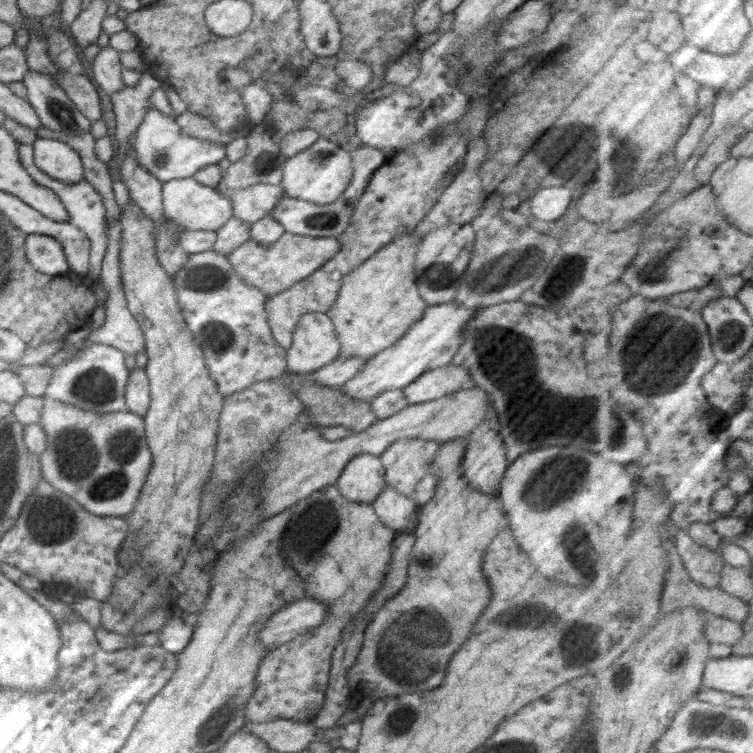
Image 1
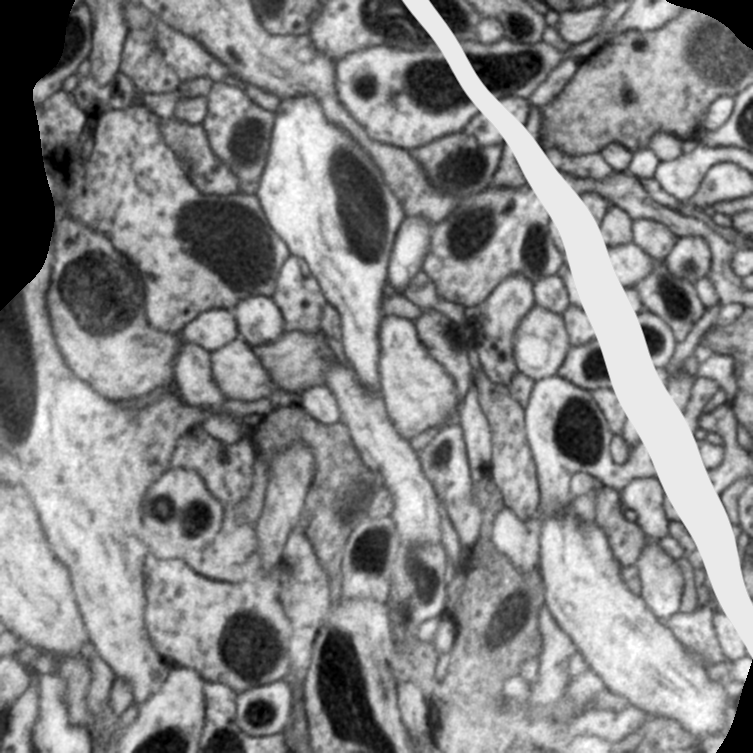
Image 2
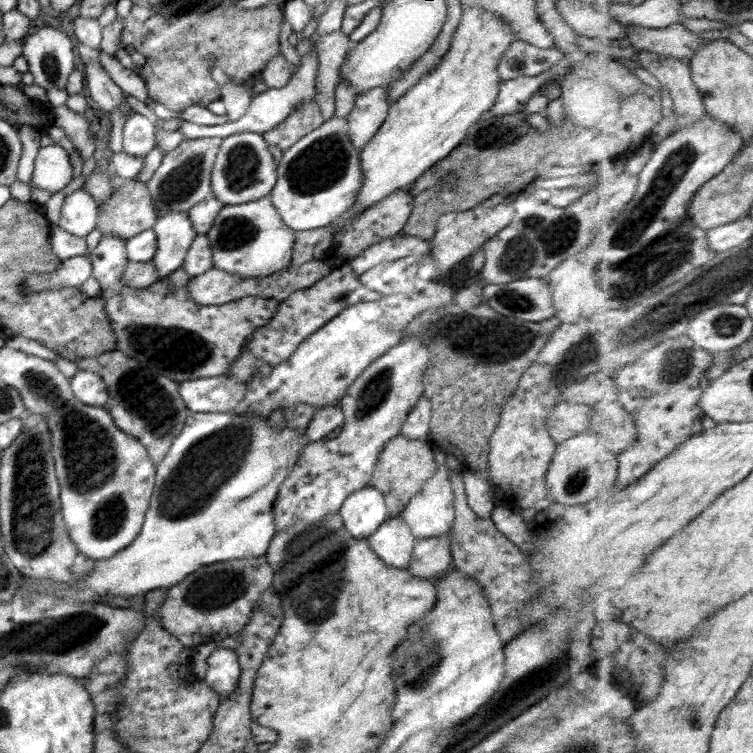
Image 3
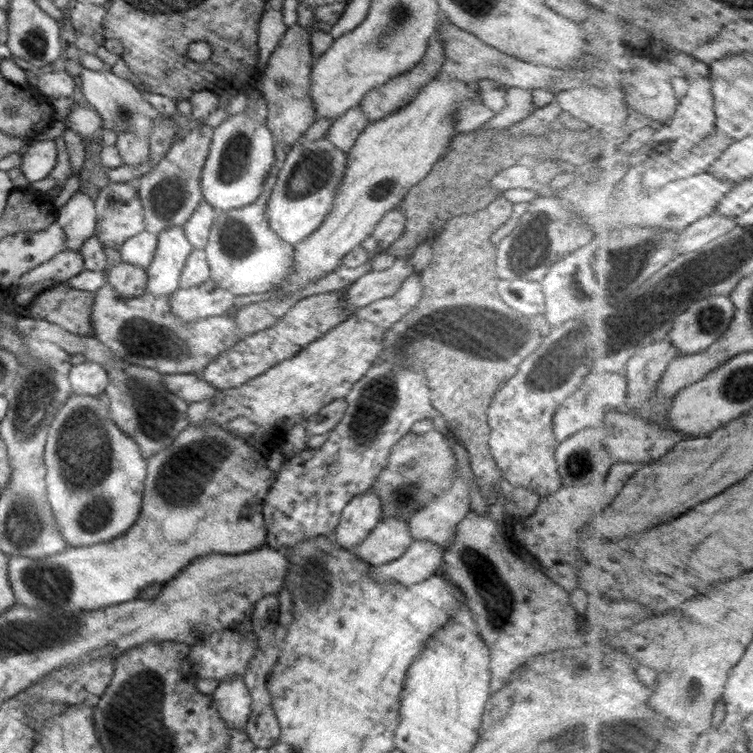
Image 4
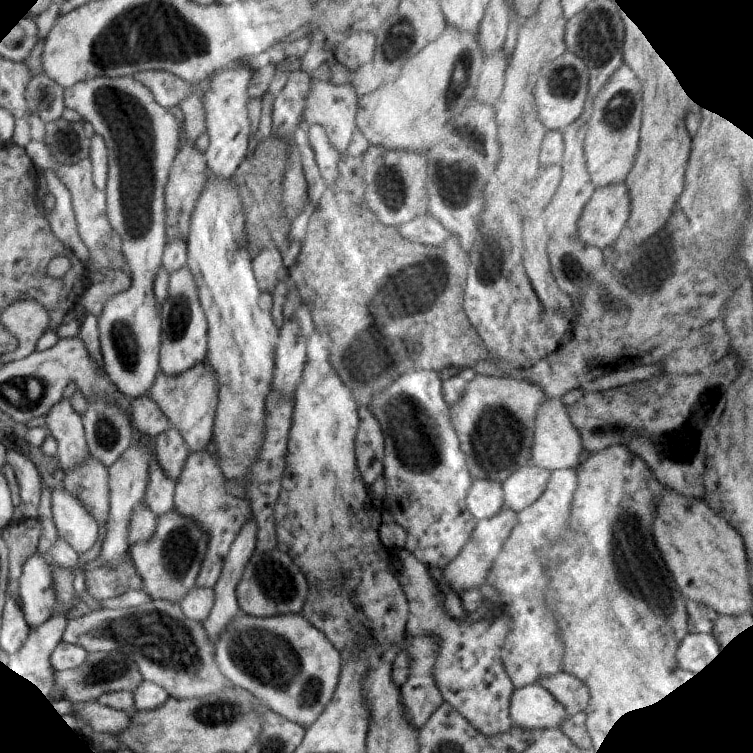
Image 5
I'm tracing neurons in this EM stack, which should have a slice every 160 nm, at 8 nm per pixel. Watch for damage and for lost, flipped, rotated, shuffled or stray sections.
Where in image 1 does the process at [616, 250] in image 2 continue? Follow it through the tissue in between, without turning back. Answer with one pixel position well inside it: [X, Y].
[186, 202]

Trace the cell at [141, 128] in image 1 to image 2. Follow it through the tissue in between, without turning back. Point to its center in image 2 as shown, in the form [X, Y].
[688, 259]

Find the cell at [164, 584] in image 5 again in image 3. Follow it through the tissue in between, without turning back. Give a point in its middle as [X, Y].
[160, 327]

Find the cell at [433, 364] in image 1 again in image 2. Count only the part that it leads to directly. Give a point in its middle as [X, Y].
[319, 192]

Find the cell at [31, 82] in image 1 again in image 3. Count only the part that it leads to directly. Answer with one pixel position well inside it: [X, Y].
[49, 52]

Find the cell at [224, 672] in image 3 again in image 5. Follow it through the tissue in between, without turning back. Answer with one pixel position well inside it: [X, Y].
[531, 707]

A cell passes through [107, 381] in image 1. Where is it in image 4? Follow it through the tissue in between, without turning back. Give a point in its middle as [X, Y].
[88, 378]

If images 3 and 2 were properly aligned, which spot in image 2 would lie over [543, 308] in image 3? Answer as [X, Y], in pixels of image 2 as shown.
[354, 560]

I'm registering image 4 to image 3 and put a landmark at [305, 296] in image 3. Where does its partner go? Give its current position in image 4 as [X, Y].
[310, 307]

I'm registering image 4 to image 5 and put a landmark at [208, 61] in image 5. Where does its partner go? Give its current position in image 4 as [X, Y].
[497, 45]

